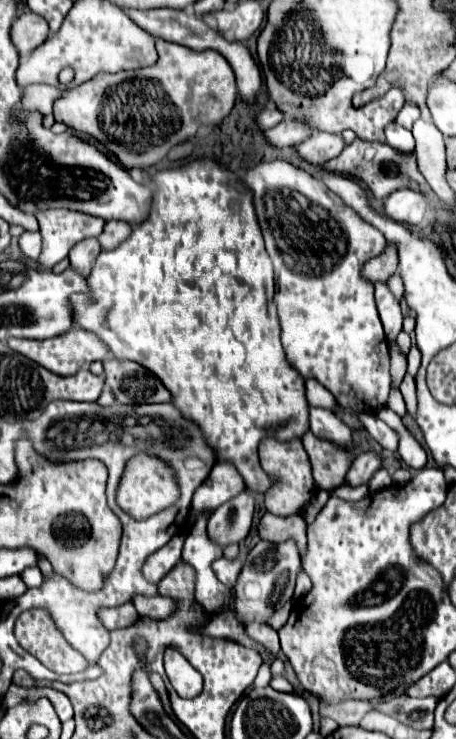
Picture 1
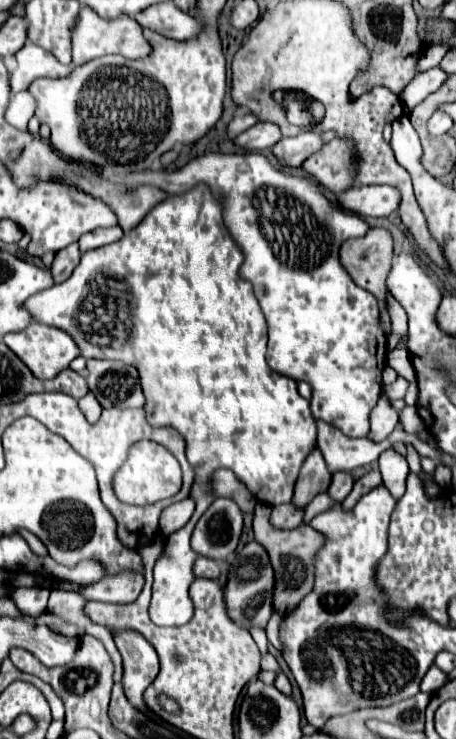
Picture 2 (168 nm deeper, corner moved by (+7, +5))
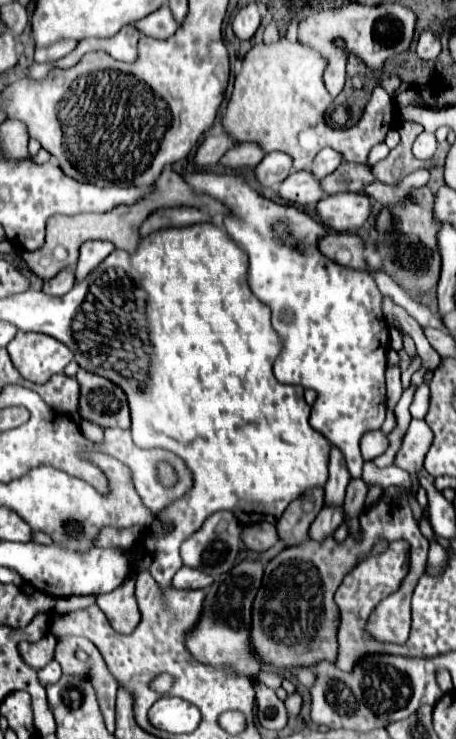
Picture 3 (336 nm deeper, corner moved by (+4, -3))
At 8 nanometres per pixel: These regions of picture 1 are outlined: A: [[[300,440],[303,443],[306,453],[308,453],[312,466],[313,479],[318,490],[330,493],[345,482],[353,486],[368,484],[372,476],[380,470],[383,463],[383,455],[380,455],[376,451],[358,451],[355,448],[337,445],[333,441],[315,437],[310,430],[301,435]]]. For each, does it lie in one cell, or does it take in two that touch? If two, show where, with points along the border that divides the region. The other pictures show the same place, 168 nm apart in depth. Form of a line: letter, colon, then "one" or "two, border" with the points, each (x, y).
A: two, border (358, 451), (345, 475), (346, 481)

